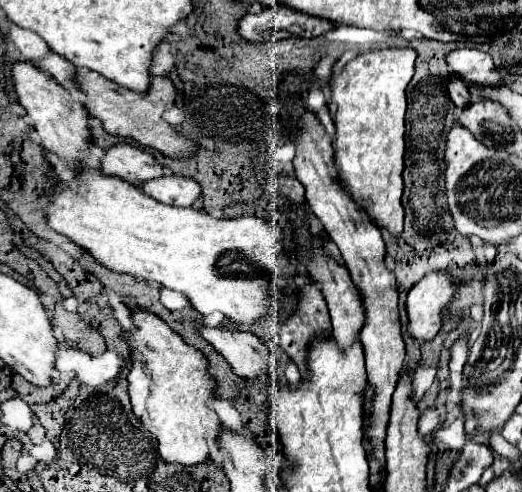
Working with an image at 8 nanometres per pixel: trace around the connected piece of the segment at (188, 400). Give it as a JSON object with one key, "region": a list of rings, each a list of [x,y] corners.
{"region":[[[132,308],[130,318],[136,326],[136,330],[124,332],[120,338],[126,342],[130,350],[130,372],[126,376],[128,380],[128,394],[130,404],[142,426],[152,432],[158,438],[158,454],[166,462],[178,462],[178,464],[200,464],[202,460],[208,460],[208,446],[206,440],[216,440],[216,434],[220,430],[220,420],[212,408],[206,406],[206,398],[212,396],[214,382],[210,380],[206,372],[206,358],[196,348],[184,344],[184,340],[174,334],[164,320],[160,320],[156,314],[144,310],[144,308]]]}

